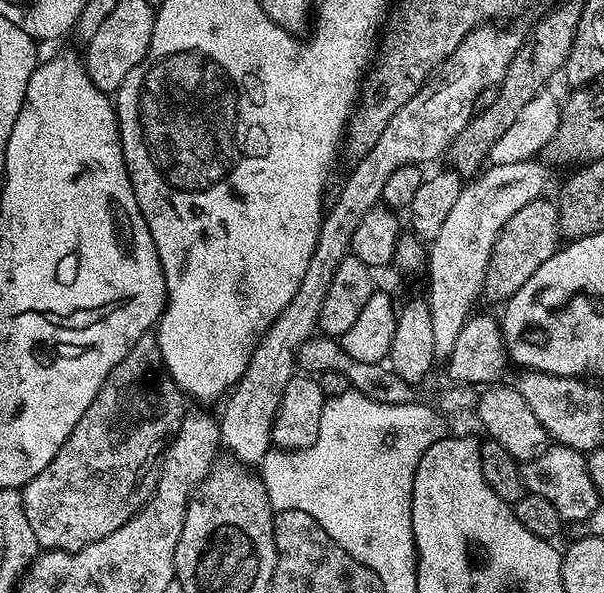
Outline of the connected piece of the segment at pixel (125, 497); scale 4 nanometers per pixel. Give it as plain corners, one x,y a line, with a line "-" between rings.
147,334
107,374
95,402
87,406
87,414
75,422
75,430
59,446
59,454
35,478
20,489
21,505
31,522
31,534
35,534
37,547
55,552
78,552
99,538
107,538
123,522
130,520
153,495
161,473
161,458
173,435
179,430
187,411
187,397
180,386
169,377
157,349
156,335

